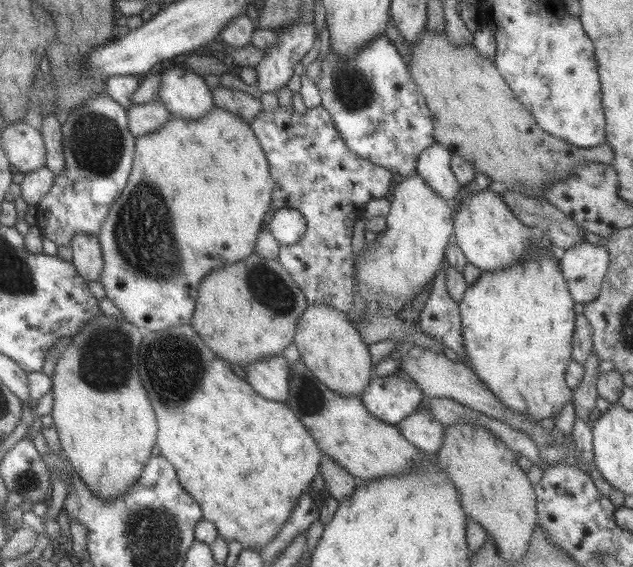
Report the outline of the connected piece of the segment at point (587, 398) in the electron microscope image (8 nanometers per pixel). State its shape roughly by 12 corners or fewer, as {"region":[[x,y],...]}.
{"region":[[595,352],[582,365],[583,378],[572,389],[576,418],[588,421],[595,409],[597,365]]}

